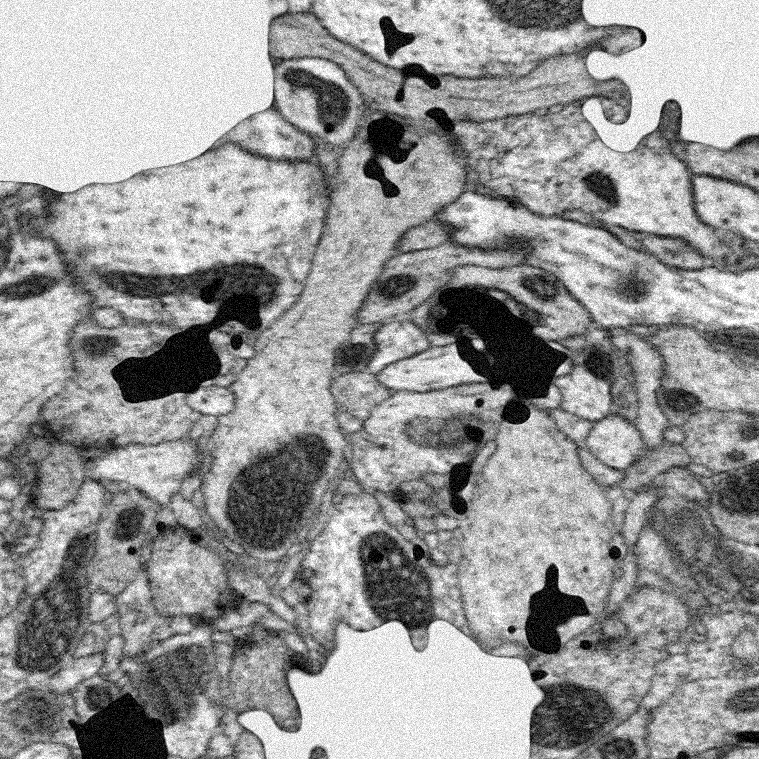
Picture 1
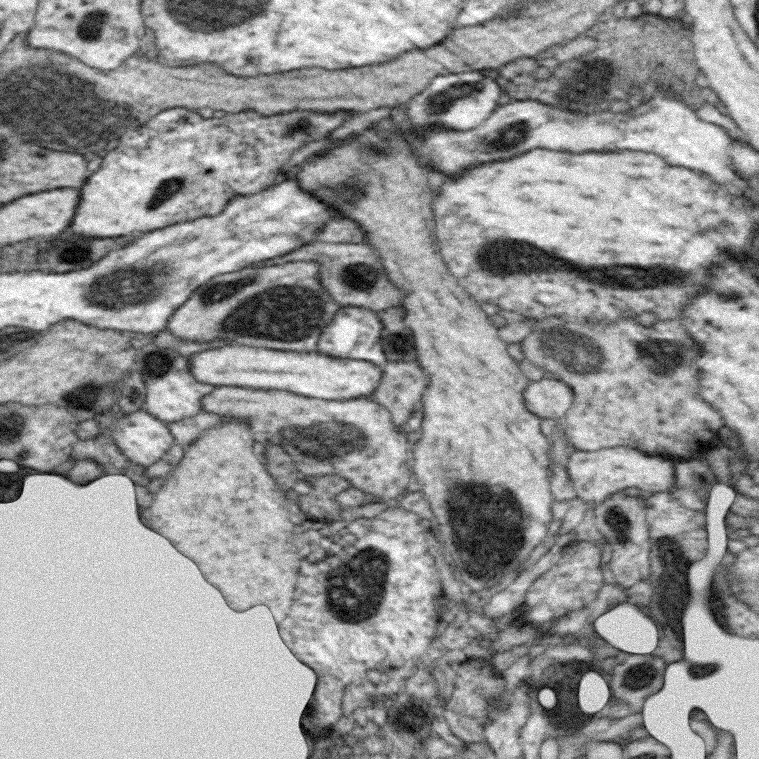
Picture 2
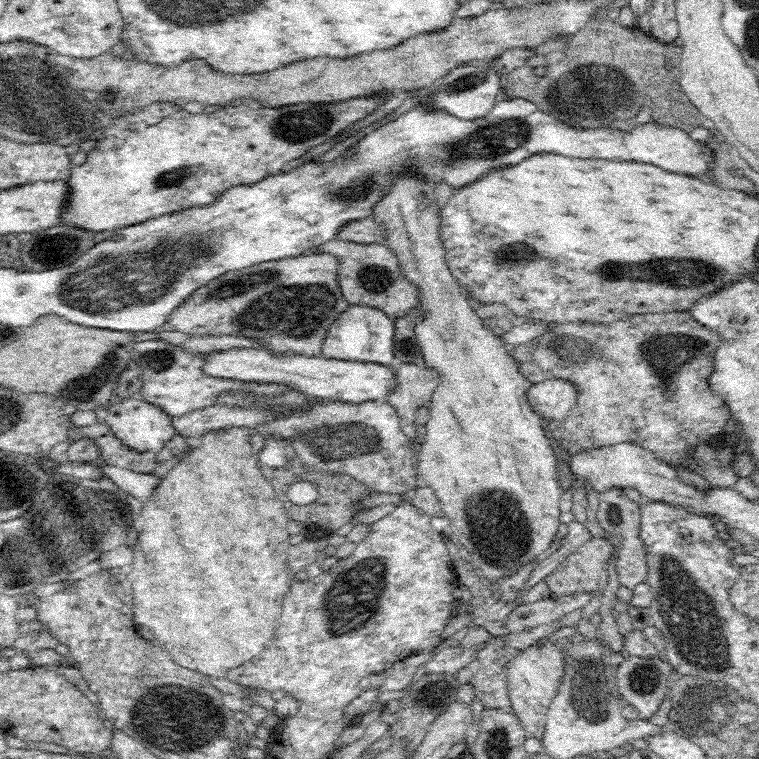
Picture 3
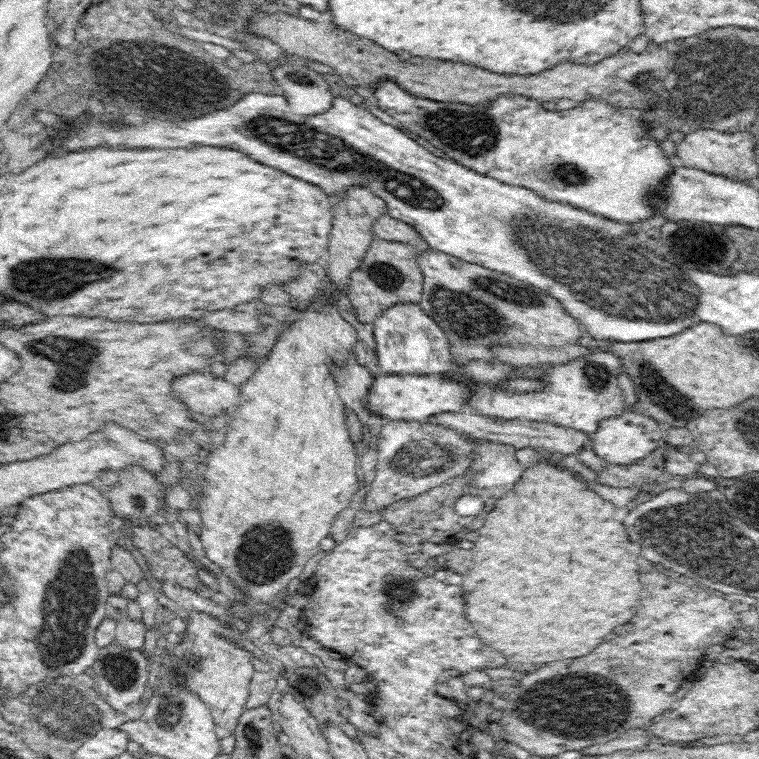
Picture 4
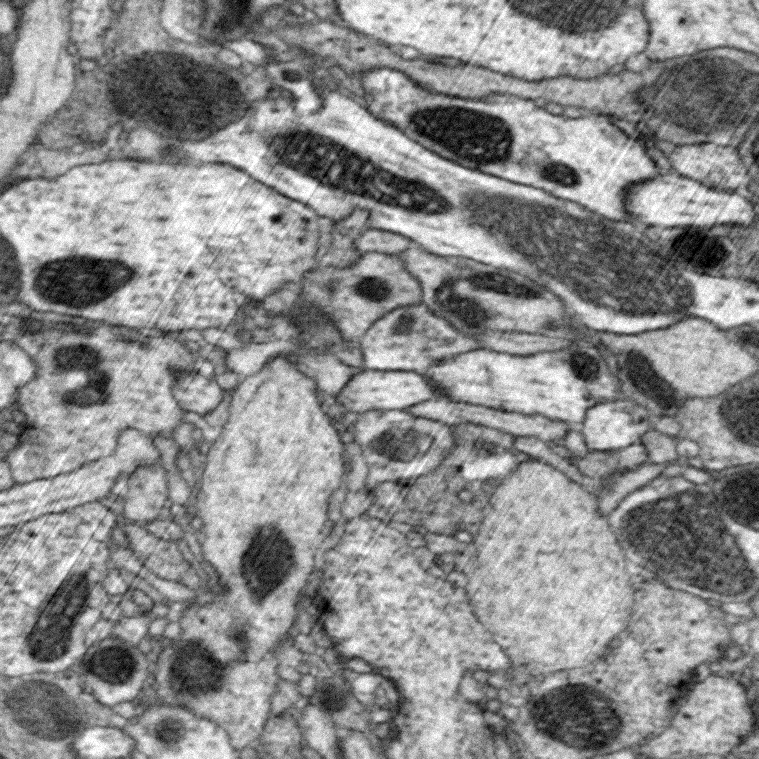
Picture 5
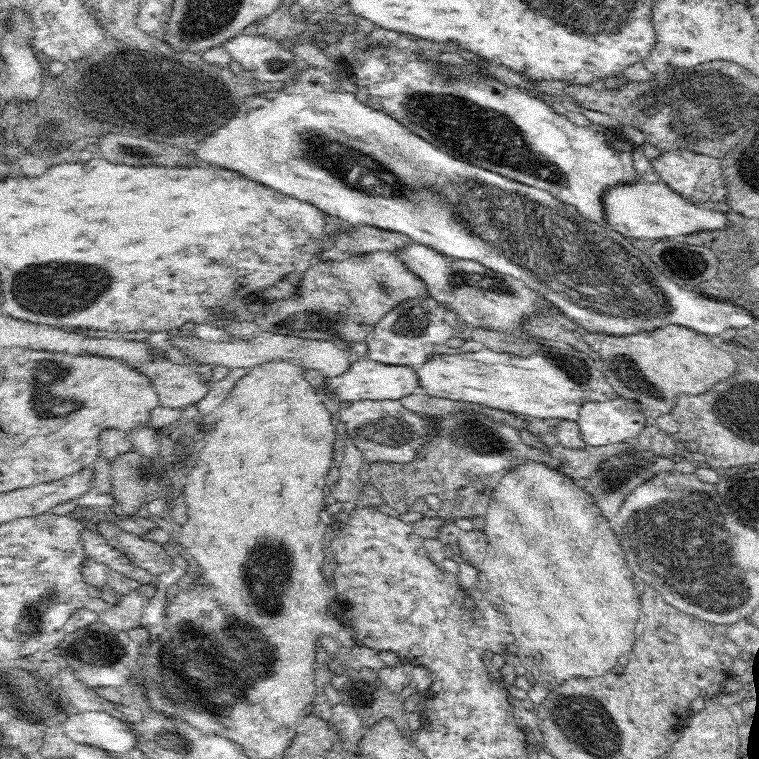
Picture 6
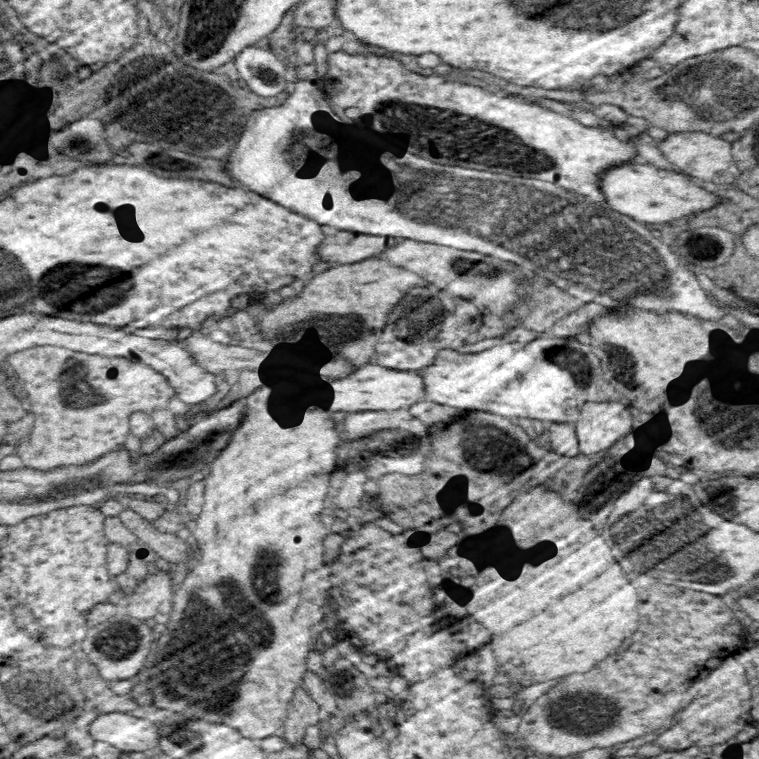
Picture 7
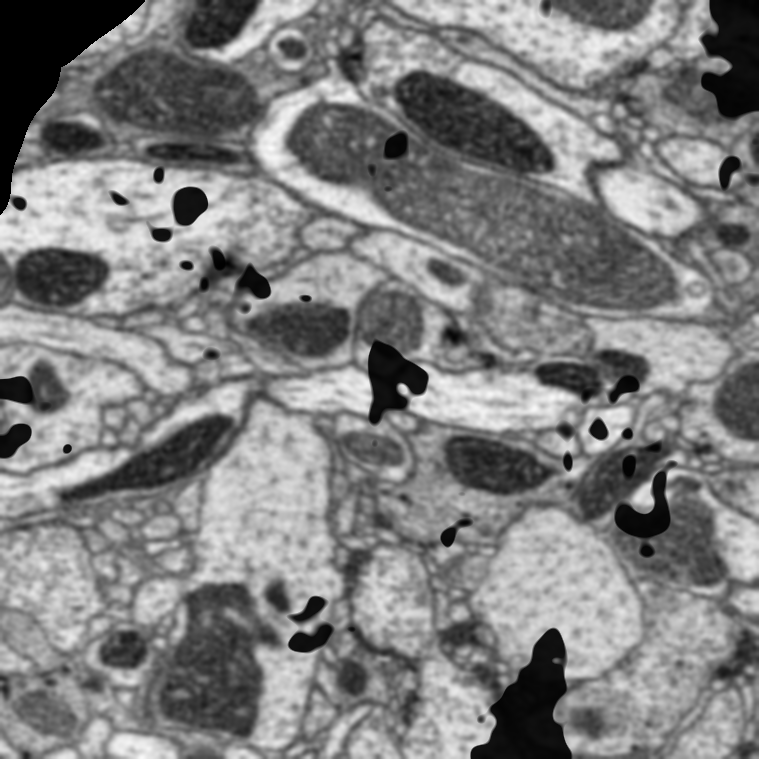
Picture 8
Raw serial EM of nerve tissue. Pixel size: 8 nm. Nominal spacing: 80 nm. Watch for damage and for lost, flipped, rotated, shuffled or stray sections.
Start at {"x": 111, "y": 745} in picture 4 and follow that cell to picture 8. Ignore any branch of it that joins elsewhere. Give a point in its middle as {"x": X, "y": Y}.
{"x": 157, "y": 753}

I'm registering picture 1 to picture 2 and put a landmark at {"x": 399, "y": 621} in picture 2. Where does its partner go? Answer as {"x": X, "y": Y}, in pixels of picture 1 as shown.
{"x": 352, "y": 614}

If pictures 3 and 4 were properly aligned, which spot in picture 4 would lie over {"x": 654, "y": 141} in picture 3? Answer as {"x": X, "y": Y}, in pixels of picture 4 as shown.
{"x": 81, "y": 120}

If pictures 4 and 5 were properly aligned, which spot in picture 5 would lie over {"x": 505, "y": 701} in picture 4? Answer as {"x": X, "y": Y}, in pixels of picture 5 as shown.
{"x": 517, "y": 708}

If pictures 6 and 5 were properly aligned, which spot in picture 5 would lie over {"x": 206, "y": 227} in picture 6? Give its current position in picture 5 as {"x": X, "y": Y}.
{"x": 212, "y": 228}

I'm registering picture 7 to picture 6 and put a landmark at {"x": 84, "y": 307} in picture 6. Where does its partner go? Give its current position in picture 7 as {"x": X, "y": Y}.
{"x": 112, "y": 305}

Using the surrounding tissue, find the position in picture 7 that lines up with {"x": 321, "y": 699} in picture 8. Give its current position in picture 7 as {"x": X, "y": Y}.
{"x": 311, "y": 695}

